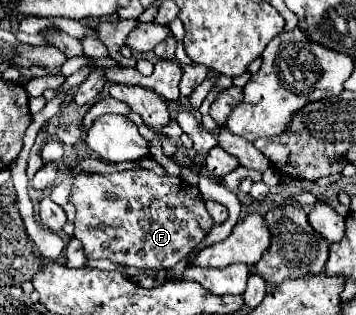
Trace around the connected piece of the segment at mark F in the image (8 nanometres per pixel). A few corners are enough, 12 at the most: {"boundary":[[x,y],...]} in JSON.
{"boundary":[[146,169],[80,175],[88,259],[170,269],[214,225]]}

